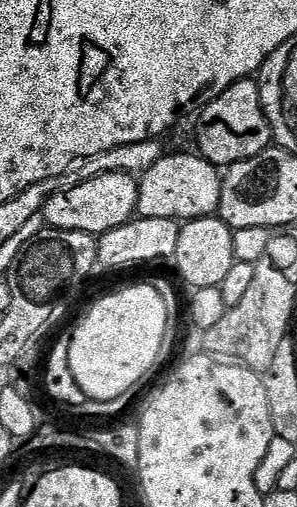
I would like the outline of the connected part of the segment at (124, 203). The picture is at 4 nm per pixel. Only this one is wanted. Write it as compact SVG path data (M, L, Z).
M101 171L95 177L71 187L67 193L58 193L46 205L46 217L56 229L80 231L101 235L127 225L138 212L139 178L133 173Z

